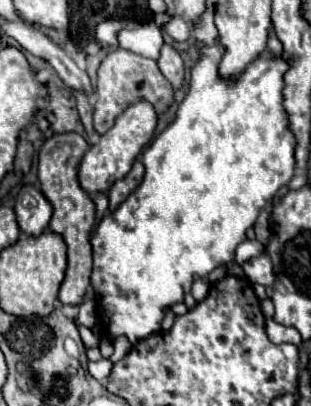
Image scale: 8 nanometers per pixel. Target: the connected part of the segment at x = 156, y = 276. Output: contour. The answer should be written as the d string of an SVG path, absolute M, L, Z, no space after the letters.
M219 40L213 46L201 46L197 48L197 60L193 60L191 66L191 80L189 80L189 90L185 100L179 104L177 108L177 116L175 120L145 148L141 160L145 166L145 176L143 182L137 186L135 192L131 192L127 196L127 200L109 216L103 216L103 220L99 222L99 226L95 228L95 234L91 236L91 246L93 246L93 276L91 276L91 288L93 292L101 298L99 306L101 306L101 320L105 326L105 332L111 338L117 338L121 334L125 334L129 338L131 344L139 342L141 338L151 336L153 332L159 332L159 324L163 320L163 312L173 306L175 302L183 302L183 296L189 292L191 284L195 278L207 278L207 274L219 266L229 268L229 274L233 276L243 276L241 266L235 262L235 248L247 238L247 230L255 224L257 214L261 208L265 208L265 204L269 202L269 198L273 198L273 194L285 186L295 172L295 134L289 128L289 116L283 108L283 88L285 88L285 72L289 68L289 62L283 56L275 56L269 50L261 52L239 76L237 80L225 80L219 74L219 62L223 58L225 48L219 44Z

